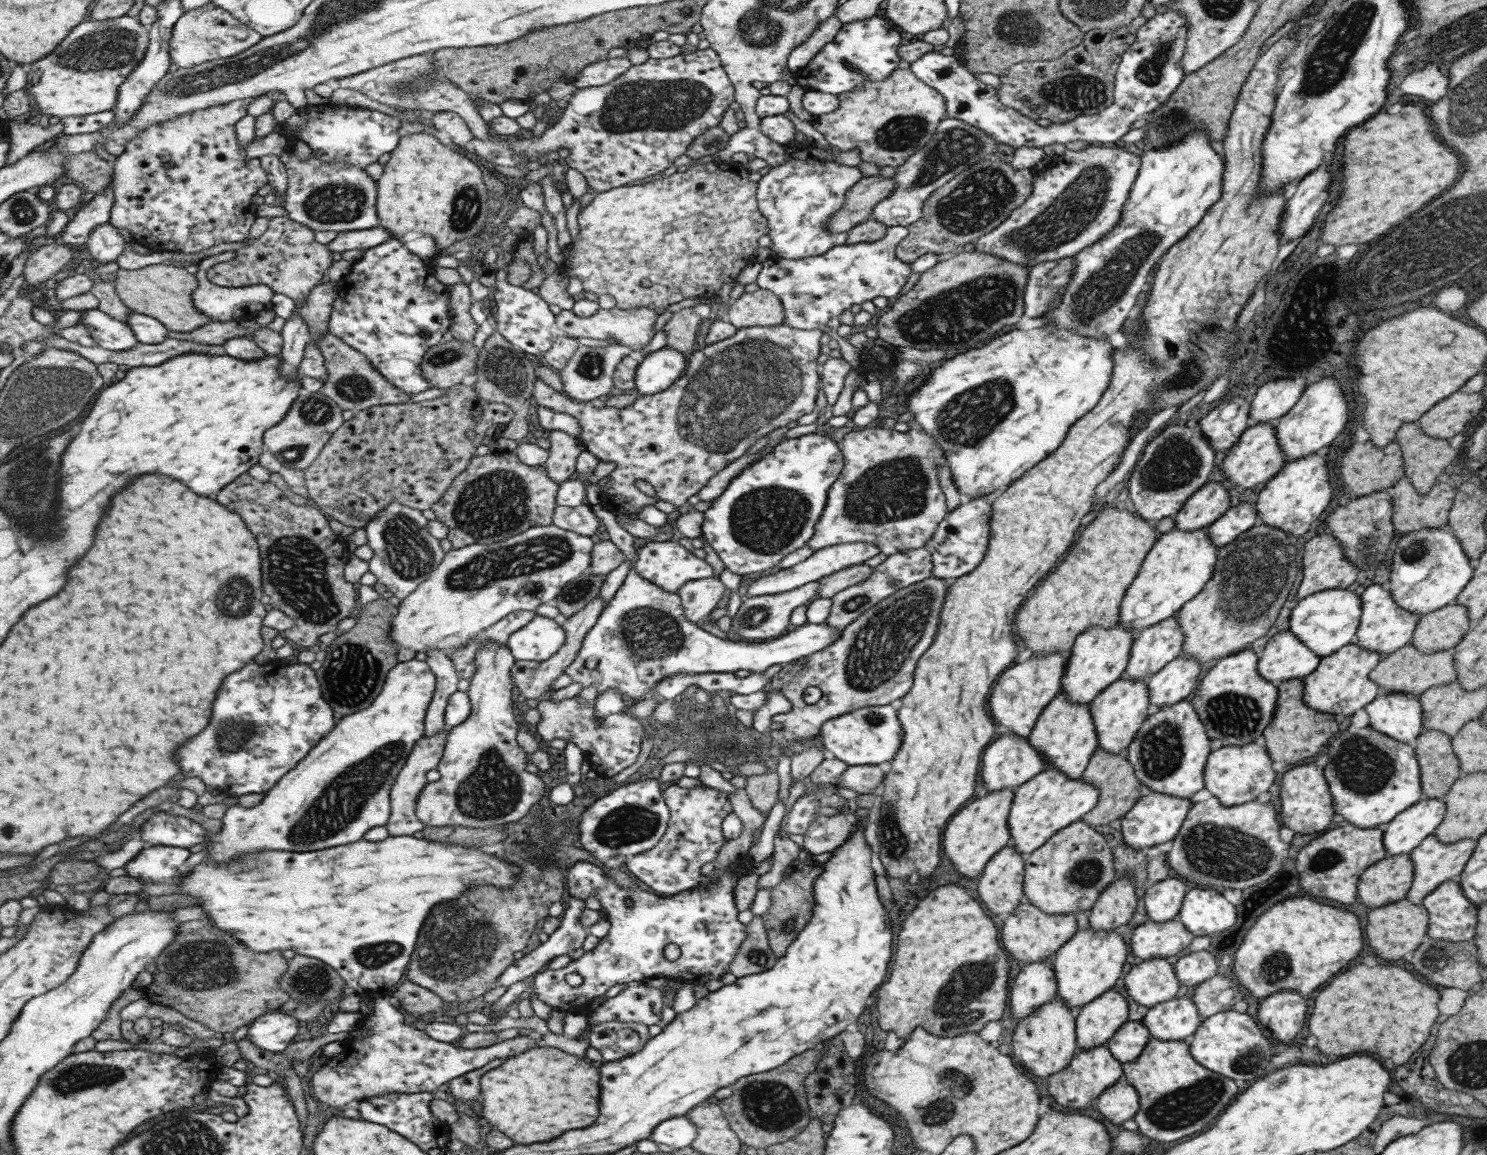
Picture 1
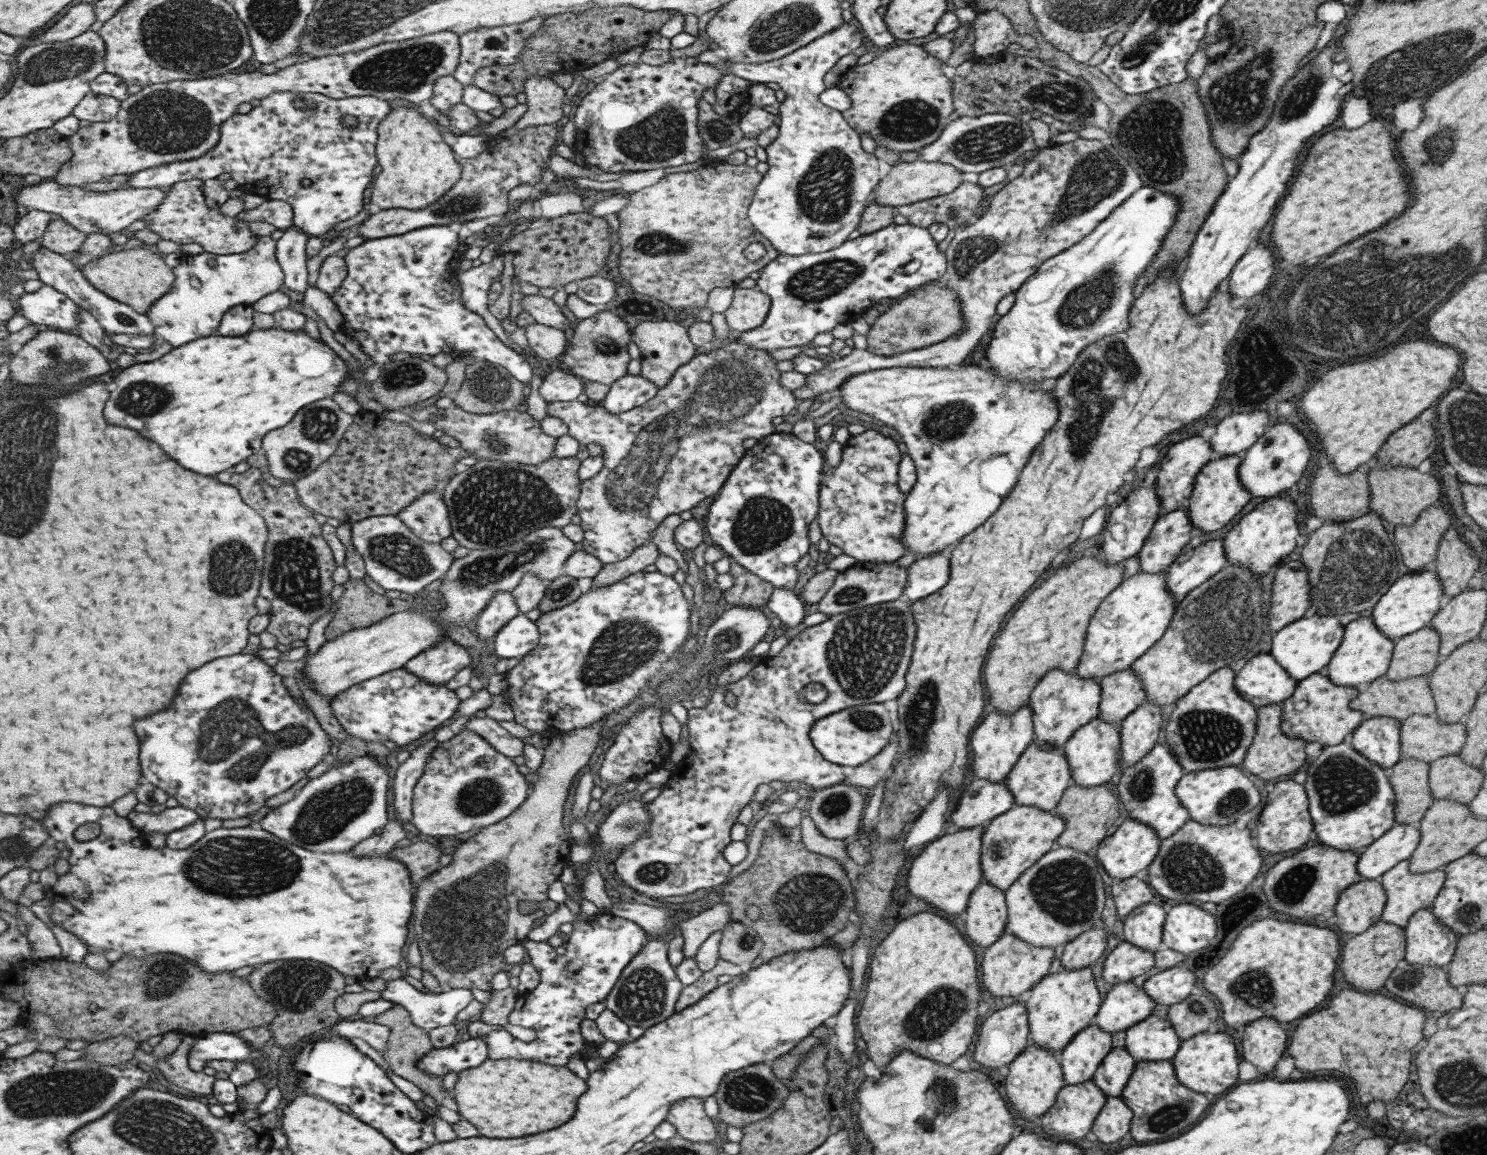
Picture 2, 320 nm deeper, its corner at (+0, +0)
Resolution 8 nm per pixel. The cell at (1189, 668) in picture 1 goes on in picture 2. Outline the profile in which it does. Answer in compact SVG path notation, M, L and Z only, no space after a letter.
M1144 701L1119 723L1121 771L1141 760L1153 748L1160 728L1165 724L1159 708Z

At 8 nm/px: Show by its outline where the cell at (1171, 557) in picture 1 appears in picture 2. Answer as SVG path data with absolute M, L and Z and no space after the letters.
M1166 572L1137 573L1123 579L1095 609L1087 625L1085 646L1078 658L1074 674L1100 680L1118 670L1130 668L1148 648L1164 634L1177 602L1168 592Z

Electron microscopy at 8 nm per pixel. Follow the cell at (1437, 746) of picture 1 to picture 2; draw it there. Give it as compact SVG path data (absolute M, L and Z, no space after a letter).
M1416 758L1401 759L1387 770L1390 787L1394 792L1394 822L1396 824L1417 824L1432 803L1428 772L1428 763Z

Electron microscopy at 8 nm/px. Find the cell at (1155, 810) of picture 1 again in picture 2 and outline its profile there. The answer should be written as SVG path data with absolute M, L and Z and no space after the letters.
M1126 818L1111 835L1106 836L1095 847L1092 854L1099 861L1107 876L1114 881L1123 880L1143 868L1146 869L1151 864L1159 850L1160 842L1161 840L1157 838L1152 828L1145 826L1143 822L1137 822L1136 819Z

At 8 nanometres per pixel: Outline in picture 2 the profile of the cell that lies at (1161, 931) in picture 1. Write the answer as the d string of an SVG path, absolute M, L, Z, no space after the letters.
M1121 941L1105 956L1100 976L1103 983L1111 986L1130 982L1154 966L1154 952L1141 950Z

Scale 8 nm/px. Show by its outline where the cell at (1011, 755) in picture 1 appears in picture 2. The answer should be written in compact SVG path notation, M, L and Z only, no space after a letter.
M974 778L959 794L957 805L949 816L950 822L957 828L984 828L988 821L1009 810L1013 804L1012 794L1004 781L991 783Z

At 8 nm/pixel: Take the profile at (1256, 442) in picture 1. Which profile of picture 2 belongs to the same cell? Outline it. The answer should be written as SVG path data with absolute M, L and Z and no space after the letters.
M1240 454L1213 457L1199 469L1186 507L1193 529L1203 531L1203 533L1219 530L1251 500L1252 495L1242 488L1238 481L1239 461Z

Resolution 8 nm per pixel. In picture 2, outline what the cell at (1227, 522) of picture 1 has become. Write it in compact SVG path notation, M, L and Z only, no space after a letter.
M1220 540L1208 541L1185 553L1181 553L1175 558L1175 561L1165 571L1167 574L1166 586L1174 602L1178 603L1190 590L1217 575L1228 564L1222 544L1223 542Z

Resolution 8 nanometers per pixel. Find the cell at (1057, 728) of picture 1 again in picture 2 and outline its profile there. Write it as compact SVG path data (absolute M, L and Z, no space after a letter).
M1031 741L1019 755L1004 779L1017 806L1034 806L1039 810L1050 812L1060 801L1064 790L1072 784L1068 762L1062 748L1048 748Z

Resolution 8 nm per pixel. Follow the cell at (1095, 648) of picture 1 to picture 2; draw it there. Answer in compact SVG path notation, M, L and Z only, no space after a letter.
M1054 668L1042 676L1030 692L1028 707L1032 714L1034 741L1048 748L1062 748L1071 735L1091 719L1096 718L1100 701L1100 686L1095 678L1081 678L1073 672Z

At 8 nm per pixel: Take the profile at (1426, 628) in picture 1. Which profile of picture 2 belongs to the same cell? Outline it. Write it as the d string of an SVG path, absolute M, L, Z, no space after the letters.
M1429 626L1395 640L1384 675L1401 680L1429 674L1439 662L1438 646L1439 635Z

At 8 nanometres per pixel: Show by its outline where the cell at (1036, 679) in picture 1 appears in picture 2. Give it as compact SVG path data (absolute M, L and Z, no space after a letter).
M1028 704L1011 714L1002 714L1002 712L994 710L987 714L970 734L971 774L974 778L991 783L1004 781L1012 766L1017 762L1019 755L1033 740L1032 714Z

